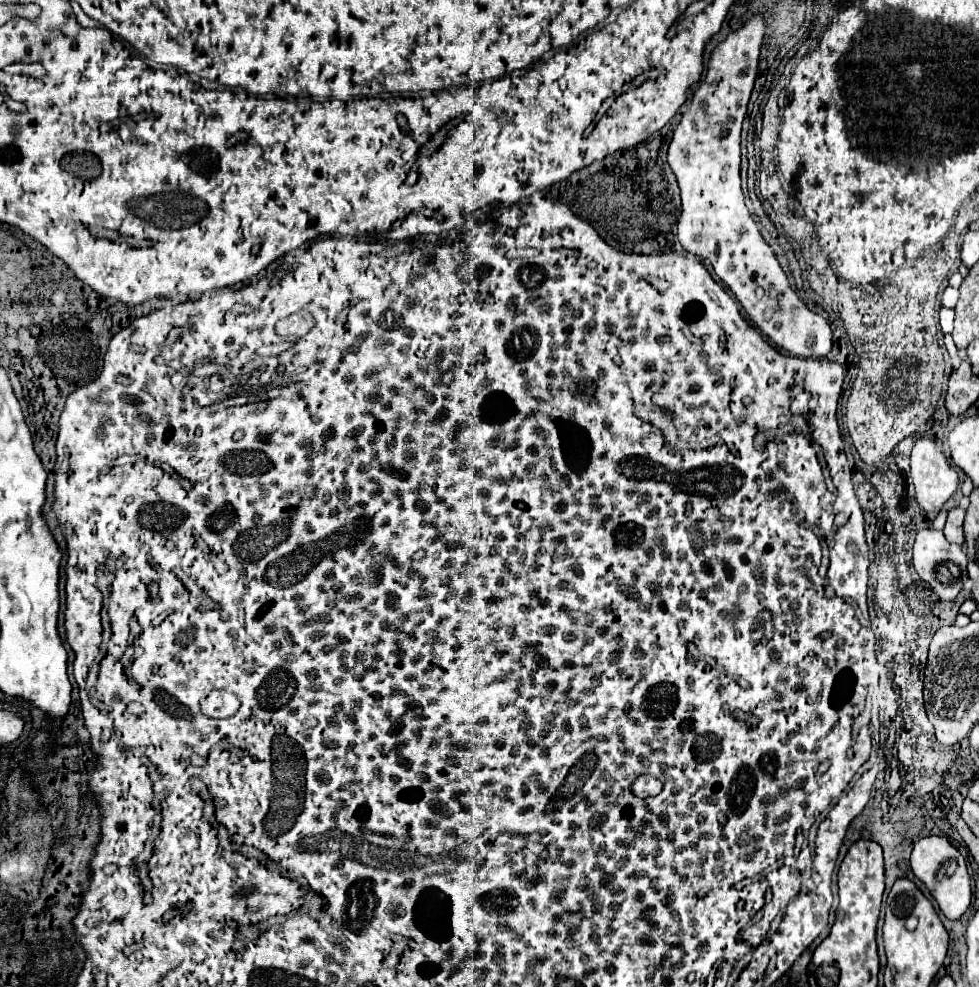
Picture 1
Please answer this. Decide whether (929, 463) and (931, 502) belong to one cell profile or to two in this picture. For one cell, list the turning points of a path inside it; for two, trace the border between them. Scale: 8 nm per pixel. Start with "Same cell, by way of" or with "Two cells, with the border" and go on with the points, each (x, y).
Same cell, by way of (935, 483)

